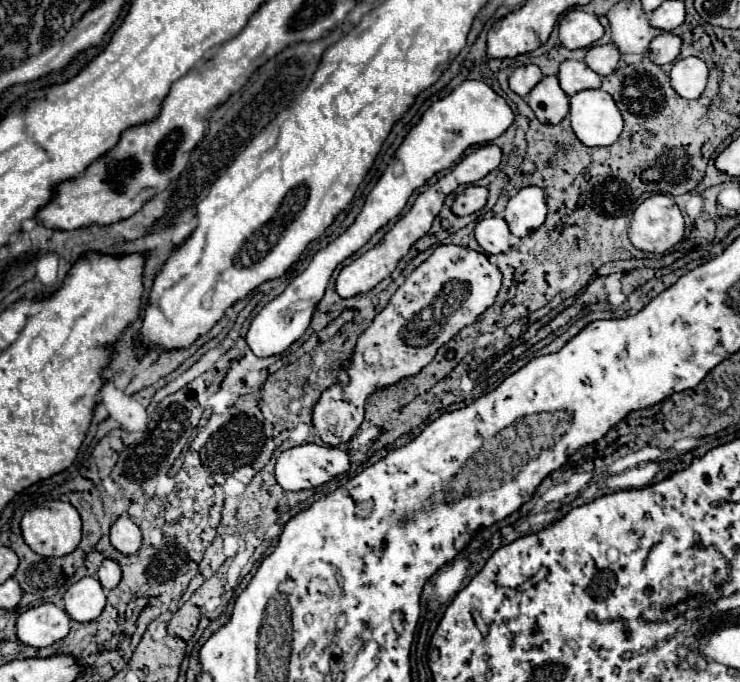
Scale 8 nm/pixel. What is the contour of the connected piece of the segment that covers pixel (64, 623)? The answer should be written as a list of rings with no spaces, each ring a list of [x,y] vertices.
[[[43,603],[19,615],[17,637],[31,647],[49,647],[71,629],[71,617],[55,603]]]

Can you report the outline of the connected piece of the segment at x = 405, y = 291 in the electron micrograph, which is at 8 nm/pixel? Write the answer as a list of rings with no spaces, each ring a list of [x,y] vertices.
[[[439,245],[433,255],[405,279],[389,305],[359,337],[355,353],[347,361],[351,383],[347,387],[333,385],[323,391],[313,409],[313,425],[319,431],[319,437],[331,447],[347,443],[363,421],[363,407],[373,389],[417,375],[429,361],[433,361],[443,343],[455,337],[463,327],[471,325],[495,303],[497,291],[501,289],[501,277],[501,271],[489,263],[485,253],[457,245]]]

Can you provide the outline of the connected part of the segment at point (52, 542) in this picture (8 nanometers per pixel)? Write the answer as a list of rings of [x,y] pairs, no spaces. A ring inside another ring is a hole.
[[[49,501],[23,515],[21,531],[23,531],[25,543],[35,553],[39,553],[43,557],[63,557],[63,555],[69,555],[71,551],[75,551],[75,547],[81,541],[81,517],[71,503]]]

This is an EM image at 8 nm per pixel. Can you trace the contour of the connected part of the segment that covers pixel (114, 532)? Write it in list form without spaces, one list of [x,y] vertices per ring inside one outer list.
[[[121,515],[111,525],[111,545],[117,551],[125,553],[125,555],[133,555],[133,553],[139,551],[139,547],[141,547],[141,531],[127,515]]]

